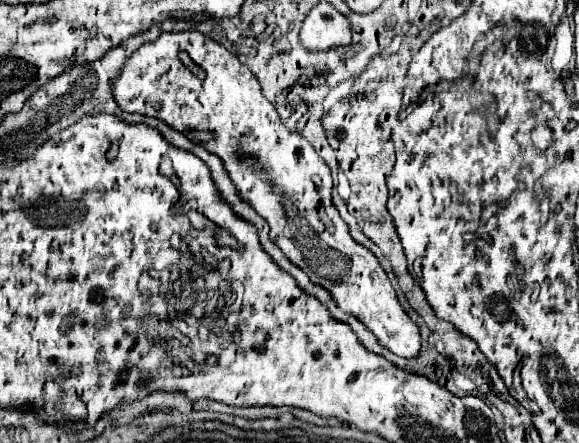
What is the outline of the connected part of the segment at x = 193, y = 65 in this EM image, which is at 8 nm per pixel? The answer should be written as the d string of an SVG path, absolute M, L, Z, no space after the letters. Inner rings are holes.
M199 30L161 32L159 38L143 44L131 54L131 58L125 60L119 76L113 80L113 98L121 110L159 118L169 128L175 128L189 140L207 148L207 152L219 156L227 168L227 174L233 178L239 198L249 202L253 210L267 220L271 228L269 236L281 248L281 252L293 264L303 268L311 282L323 286L343 312L349 312L363 322L377 336L381 346L403 358L419 356L419 326L399 304L399 298L375 254L349 236L349 226L343 222L331 202L331 174L327 164L317 156L303 136L287 130L281 124L271 102L263 96L255 74L243 66L233 52Z

